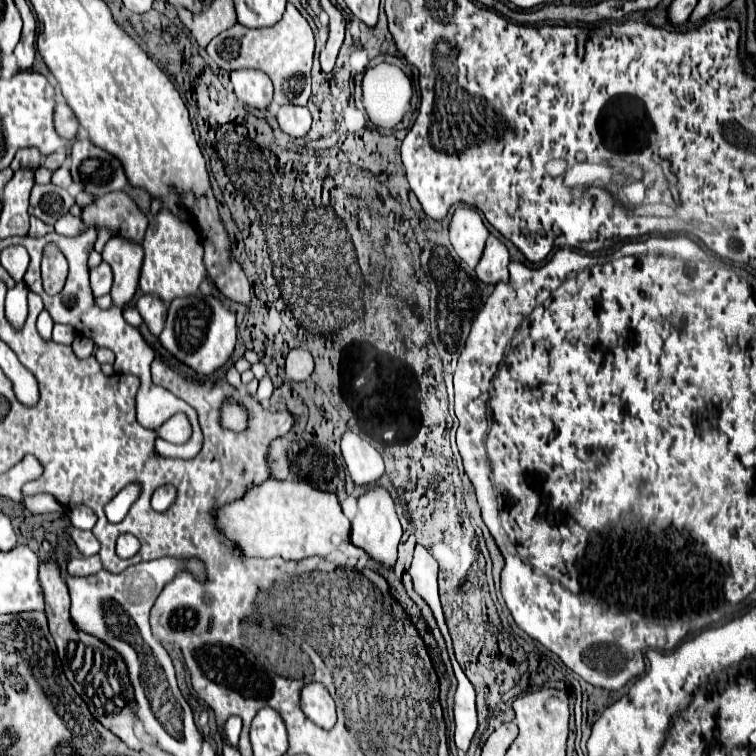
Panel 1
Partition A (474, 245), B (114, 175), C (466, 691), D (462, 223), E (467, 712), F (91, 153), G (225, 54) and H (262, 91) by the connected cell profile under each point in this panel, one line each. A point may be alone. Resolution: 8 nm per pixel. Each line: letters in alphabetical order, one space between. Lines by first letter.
A D
B F
C E
G
H

